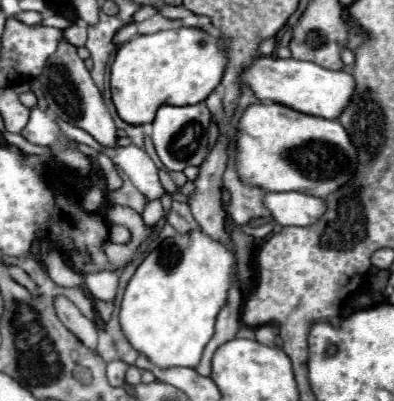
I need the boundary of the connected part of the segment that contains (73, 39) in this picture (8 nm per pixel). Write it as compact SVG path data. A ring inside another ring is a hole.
M74 24L64 30L64 36L66 36L66 42L70 42L74 46L84 46L86 44L86 26Z

